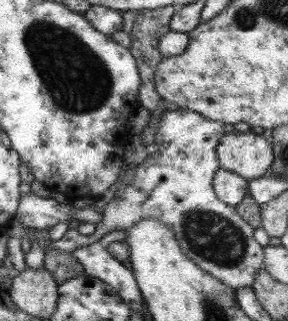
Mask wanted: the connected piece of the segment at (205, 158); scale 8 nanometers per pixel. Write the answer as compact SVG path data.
M188 109L165 110L158 123L158 131L153 135L156 152L148 154L142 163L134 167L136 171L132 181L104 206L103 218L95 225L94 233L82 236L76 228L68 229L60 240L50 241L48 246L71 254L77 248L92 244L115 229L124 232L140 220L155 219L172 232L181 252L203 272L214 276L218 282L233 290L251 286L263 264L263 246L255 242L253 229L242 220L234 208L218 200L212 187L214 172L219 169L215 150L220 137L224 135L222 127L221 122L208 120Z

